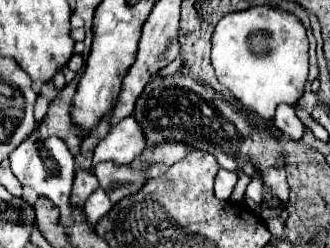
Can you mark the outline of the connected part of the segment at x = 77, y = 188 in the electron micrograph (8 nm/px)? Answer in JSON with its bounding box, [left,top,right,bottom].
[72,171,98,207]

